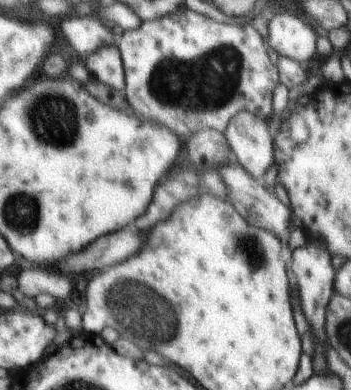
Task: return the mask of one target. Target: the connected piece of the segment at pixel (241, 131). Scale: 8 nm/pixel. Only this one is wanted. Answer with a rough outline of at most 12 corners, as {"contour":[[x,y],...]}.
{"contour":[[239,111],[223,131],[232,159],[256,179],[273,163],[267,121]]}

